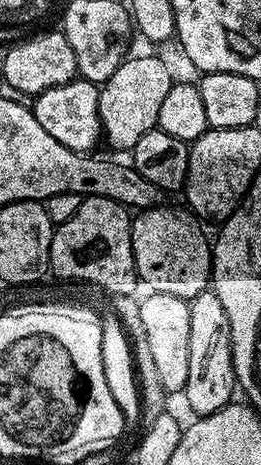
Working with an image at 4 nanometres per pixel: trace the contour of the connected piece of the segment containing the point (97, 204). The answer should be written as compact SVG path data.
M84 196L77 215L51 234L50 272L71 281L100 285L107 293L131 293L137 286L131 223L133 217L113 199Z

